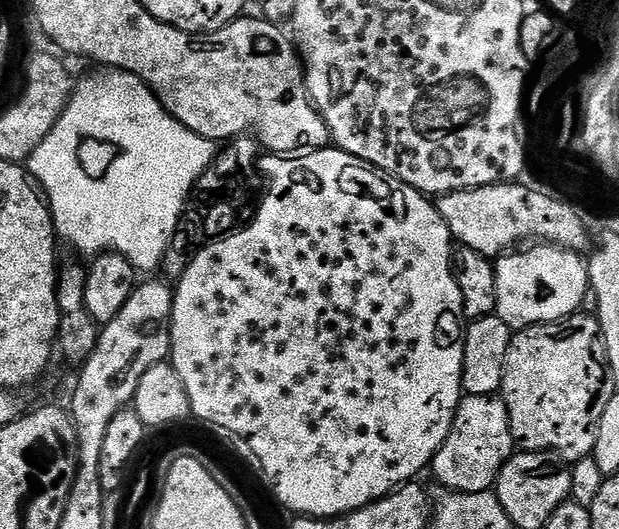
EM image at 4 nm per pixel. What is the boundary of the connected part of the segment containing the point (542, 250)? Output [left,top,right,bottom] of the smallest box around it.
[494,242,590,330]

